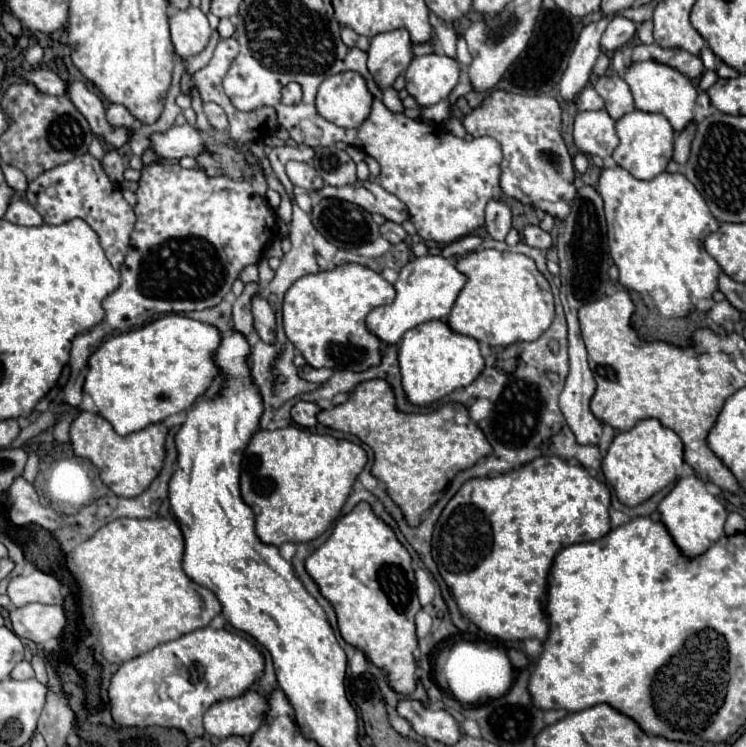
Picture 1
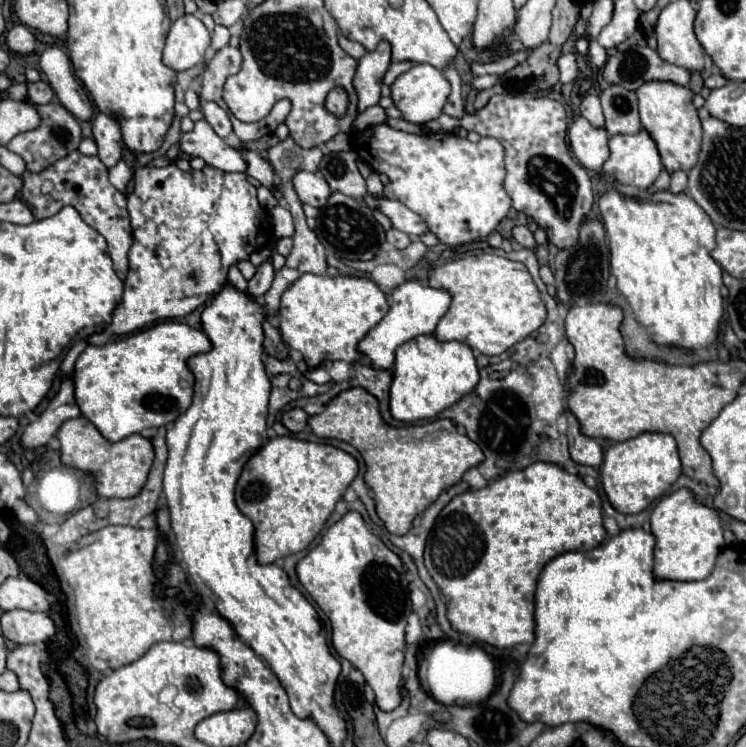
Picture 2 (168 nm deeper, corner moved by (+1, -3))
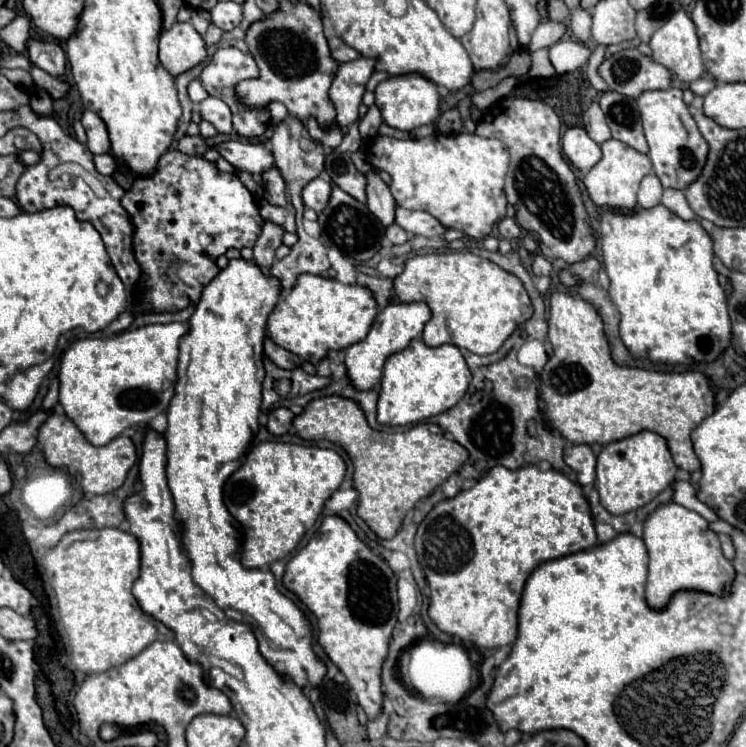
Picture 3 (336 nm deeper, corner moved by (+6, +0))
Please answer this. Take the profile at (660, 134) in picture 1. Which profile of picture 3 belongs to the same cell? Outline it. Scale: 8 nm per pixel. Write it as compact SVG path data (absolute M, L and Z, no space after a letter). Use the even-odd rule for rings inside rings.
M611 138L601 144L603 158L597 162L583 178L591 200L603 208L633 208L637 204L637 190L643 180L651 172L651 160L647 154L637 152L635 148Z

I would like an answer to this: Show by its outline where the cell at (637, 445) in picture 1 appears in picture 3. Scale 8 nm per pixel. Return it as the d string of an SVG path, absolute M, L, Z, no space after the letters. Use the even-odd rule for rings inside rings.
M643 430L635 436L607 444L597 456L595 488L601 496L601 504L611 514L627 514L635 508L649 504L663 488L675 480L677 466L667 448L667 440L657 432Z

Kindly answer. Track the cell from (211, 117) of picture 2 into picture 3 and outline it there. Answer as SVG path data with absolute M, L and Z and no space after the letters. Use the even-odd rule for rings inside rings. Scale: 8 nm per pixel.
M213 96L205 98L199 104L199 112L201 112L203 120L211 122L217 128L217 132L221 132L221 134L231 134L233 132L233 126L231 126L231 110L229 110L229 106L223 100L213 98Z

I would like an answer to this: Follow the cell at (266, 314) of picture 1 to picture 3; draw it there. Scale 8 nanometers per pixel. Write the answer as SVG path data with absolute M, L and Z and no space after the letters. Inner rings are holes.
M265 338L263 348L265 348L265 354L267 354L279 368L293 368L293 366L299 366L299 364L301 364L301 360L299 360L295 354L291 354L289 350L277 346L277 344L275 344L273 340L269 340L269 338Z

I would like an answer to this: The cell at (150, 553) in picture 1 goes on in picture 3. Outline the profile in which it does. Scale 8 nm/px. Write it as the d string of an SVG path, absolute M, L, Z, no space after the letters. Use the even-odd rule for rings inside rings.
M101 528L101 530L77 530L69 532L61 538L61 542L47 554L47 570L53 574L53 588L59 600L59 614L63 618L65 630L71 638L71 660L79 672L97 674L105 672L113 666L121 666L141 650L145 650L151 642L157 640L175 640L171 628L155 620L153 616L145 614L137 604L131 588L133 582L139 578L139 540L123 532L119 528Z

